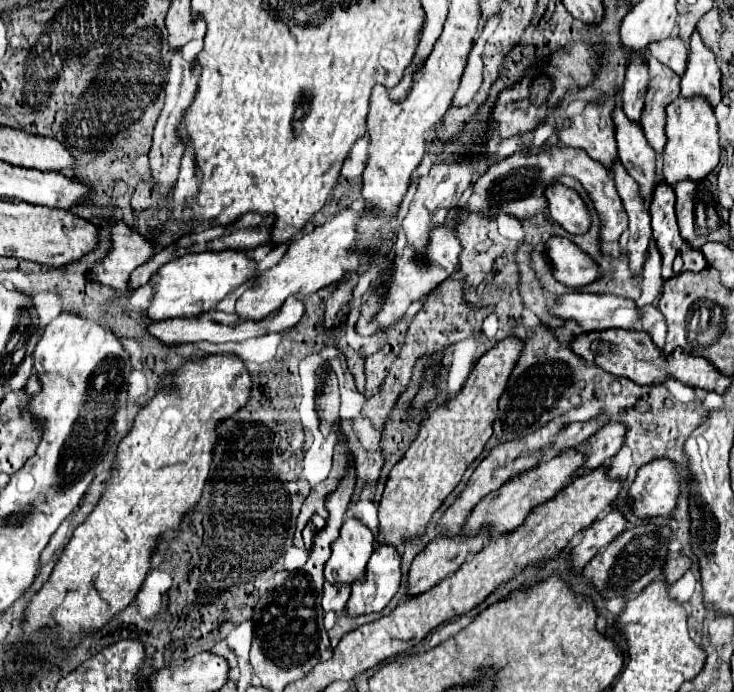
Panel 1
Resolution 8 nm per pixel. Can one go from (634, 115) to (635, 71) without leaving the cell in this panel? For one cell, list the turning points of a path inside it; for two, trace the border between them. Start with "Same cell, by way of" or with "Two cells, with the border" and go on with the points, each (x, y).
Same cell, by way of (630, 111)

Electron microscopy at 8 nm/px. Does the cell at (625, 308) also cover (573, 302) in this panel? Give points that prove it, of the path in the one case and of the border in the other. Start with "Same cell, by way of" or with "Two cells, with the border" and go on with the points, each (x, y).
Same cell, by way of (623, 303), (596, 303)

